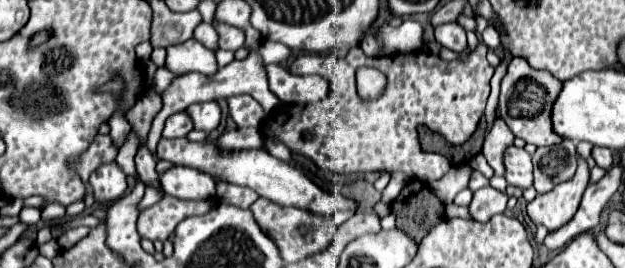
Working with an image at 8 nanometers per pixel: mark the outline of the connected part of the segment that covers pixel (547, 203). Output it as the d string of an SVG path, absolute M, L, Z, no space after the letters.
M577 157L577 171L569 181L555 185L547 193L539 193L531 203L527 203L527 213L531 221L545 225L549 231L563 227L571 219L571 215L575 215L587 185L589 185L587 161Z

